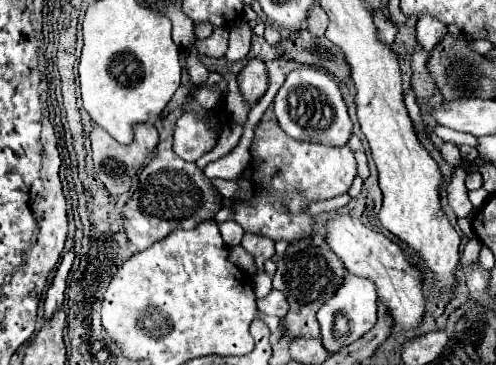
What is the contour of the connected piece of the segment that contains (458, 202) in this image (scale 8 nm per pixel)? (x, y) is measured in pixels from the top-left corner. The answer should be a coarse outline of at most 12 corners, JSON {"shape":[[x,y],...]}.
{"shape":[[454,168],[448,184],[448,204],[458,218],[472,218],[464,186],[466,172]]}

